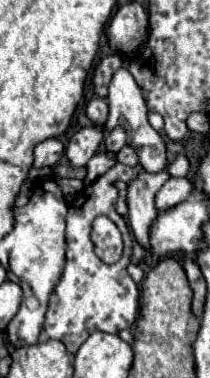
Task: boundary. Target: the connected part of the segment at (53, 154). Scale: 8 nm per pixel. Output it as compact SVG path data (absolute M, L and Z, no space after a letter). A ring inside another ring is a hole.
M46 139L36 147L34 155L36 155L34 167L54 167L60 163L64 155L64 145L58 139Z

